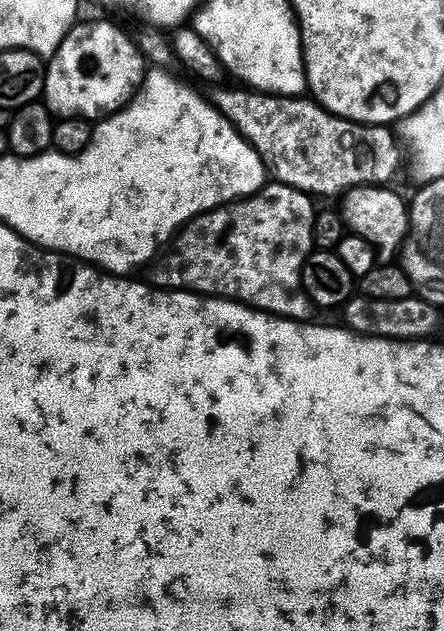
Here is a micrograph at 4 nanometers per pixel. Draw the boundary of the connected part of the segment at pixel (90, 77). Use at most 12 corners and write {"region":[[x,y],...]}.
{"region":[[112,22],[77,24],[46,66],[57,119],[103,120],[146,63]]}

